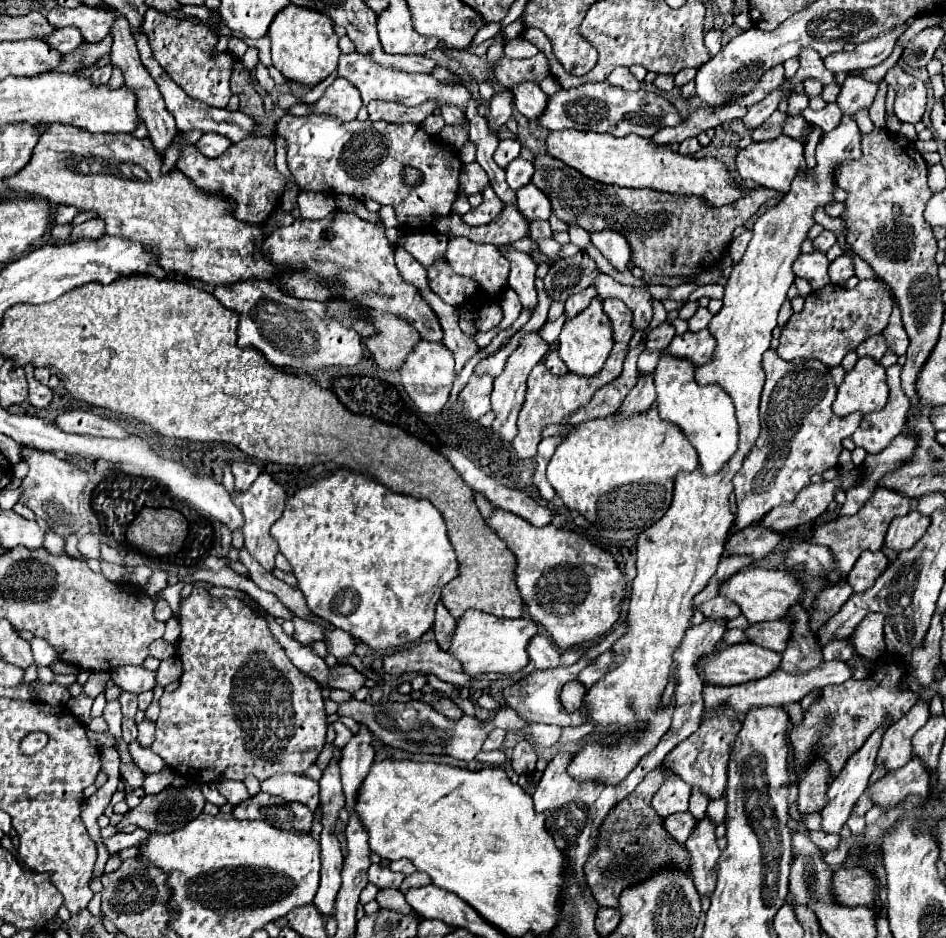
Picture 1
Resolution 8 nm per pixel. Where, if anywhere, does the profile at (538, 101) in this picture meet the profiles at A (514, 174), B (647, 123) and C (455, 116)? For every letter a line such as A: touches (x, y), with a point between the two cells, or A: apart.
A: apart
B: touches (544, 109)
C: apart

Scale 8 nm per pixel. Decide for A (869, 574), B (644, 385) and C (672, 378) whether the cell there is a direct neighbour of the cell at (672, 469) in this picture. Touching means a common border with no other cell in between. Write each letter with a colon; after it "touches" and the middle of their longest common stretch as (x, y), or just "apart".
A: apart
B: touches (635, 412)
C: touches (679, 429)

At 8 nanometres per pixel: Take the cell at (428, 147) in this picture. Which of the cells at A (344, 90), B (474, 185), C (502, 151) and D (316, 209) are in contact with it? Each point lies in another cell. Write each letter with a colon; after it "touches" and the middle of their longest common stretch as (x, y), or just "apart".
A: touches (322, 114)
B: touches (458, 179)
C: apart
D: touches (316, 191)

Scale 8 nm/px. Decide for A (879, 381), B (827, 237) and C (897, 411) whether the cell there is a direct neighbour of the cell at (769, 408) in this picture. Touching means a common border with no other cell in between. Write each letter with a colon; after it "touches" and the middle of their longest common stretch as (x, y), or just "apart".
A: touches (847, 414)
B: apart
C: touches (857, 426)

